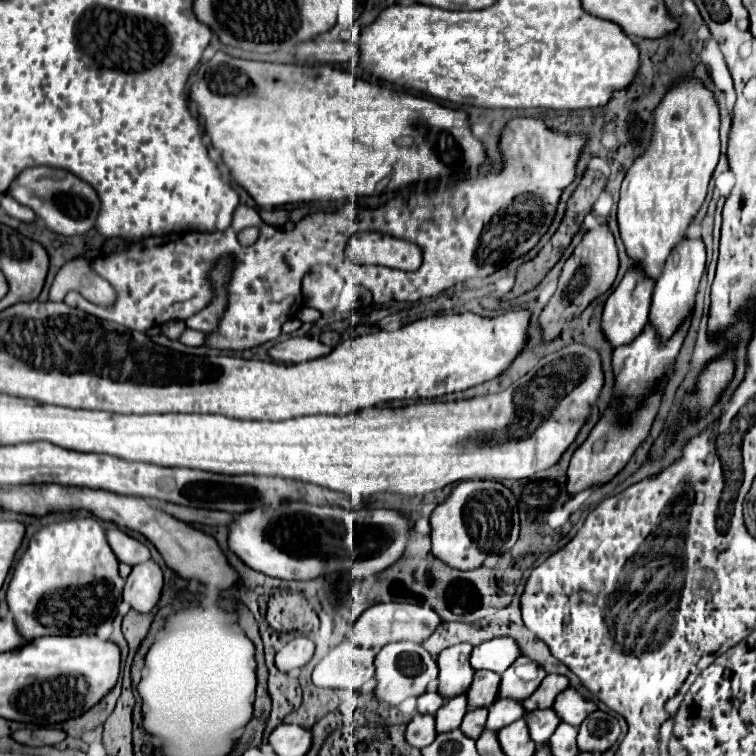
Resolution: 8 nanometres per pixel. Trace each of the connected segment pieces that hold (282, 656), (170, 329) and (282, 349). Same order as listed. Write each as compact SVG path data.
M298 636L290 640L276 654L276 668L282 672L290 672L294 668L302 668L314 654L314 642L308 636Z
M168 322L162 326L162 334L168 336L170 340L178 340L186 330L186 324L184 322Z
M292 336L284 342L278 342L274 348L270 348L270 356L278 362L298 364L298 362L306 362L306 360L326 356L330 350L332 350L332 346L322 344L318 338Z

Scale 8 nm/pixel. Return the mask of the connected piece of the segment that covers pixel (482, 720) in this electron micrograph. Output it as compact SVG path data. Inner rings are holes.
M476 708L476 710L470 710L466 712L462 724L460 724L460 730L470 736L472 740L476 740L482 730L484 730L484 724L486 724L486 716L488 716L488 708Z

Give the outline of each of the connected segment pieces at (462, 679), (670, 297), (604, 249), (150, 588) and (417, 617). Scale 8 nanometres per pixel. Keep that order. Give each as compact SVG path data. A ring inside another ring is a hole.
M456 644L440 652L438 656L438 692L444 698L452 698L458 694L464 694L470 686L474 670L470 668L470 644Z
M690 236L682 238L666 258L662 266L662 274L654 286L652 308L650 308L650 316L654 316L654 324L658 324L658 328L662 328L666 336L668 332L674 332L674 328L678 328L678 320L682 320L682 316L686 316L686 312L692 310L698 282L704 272L704 264L706 264L706 246L702 238L690 238Z
M598 224L596 228L586 230L582 242L574 248L574 254L566 260L562 268L558 290L554 292L554 296L540 314L544 340L554 340L560 334L564 322L578 316L594 298L604 294L612 286L616 272L618 272L618 248L608 224Z
M150 558L132 568L122 596L138 612L150 612L160 598L160 590L162 590L162 570Z
M398 602L374 604L366 612L362 612L362 616L354 624L350 624L346 632L346 640L362 648L374 648L374 650L380 650L382 646L398 640L410 640L420 644L436 630L438 624L440 624L440 618L434 610L424 610L422 606L416 606L416 604L398 604Z

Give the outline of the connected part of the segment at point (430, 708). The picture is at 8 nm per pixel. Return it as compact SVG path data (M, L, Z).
M430 686L420 698L418 698L418 712L420 714L436 714L436 710L444 704L444 698L436 692L436 686Z

